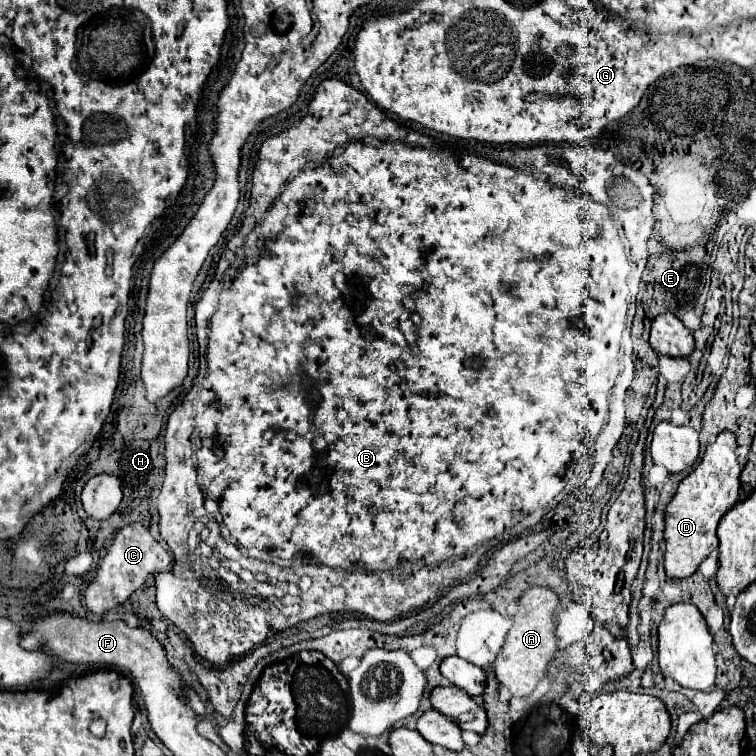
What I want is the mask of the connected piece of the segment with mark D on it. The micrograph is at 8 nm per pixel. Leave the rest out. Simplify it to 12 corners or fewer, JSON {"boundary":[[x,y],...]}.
{"boundary":[[724,430],[666,508],[666,574],[688,578],[718,548],[740,500]]}

